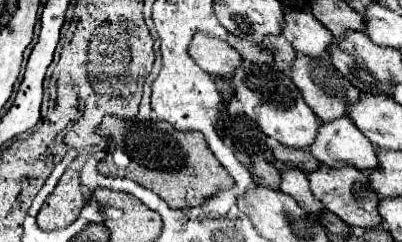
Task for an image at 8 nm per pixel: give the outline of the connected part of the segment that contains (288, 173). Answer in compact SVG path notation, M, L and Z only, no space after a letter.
M287 168L283 174L281 174L281 192L289 194L295 198L295 202L305 208L307 212L311 212L315 206L317 206L317 200L313 198L311 194L311 188L309 188L309 180L303 172L295 170L295 168Z

